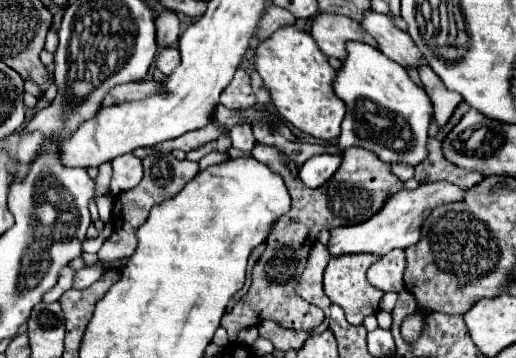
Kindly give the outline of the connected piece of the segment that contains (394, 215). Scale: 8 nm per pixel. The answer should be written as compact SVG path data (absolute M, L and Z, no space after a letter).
M449 181L421 183L413 191L403 189L403 191L395 193L393 197L389 197L389 201L385 201L385 207L377 215L373 215L369 221L353 225L353 227L331 229L327 251L329 251L331 257L353 255L353 253L379 253L379 255L385 255L391 249L411 247L411 245L415 245L419 241L421 225L429 217L429 213L435 207L443 205L443 203L457 203L457 201L461 201L463 195L465 195L465 191L461 187L449 183Z

